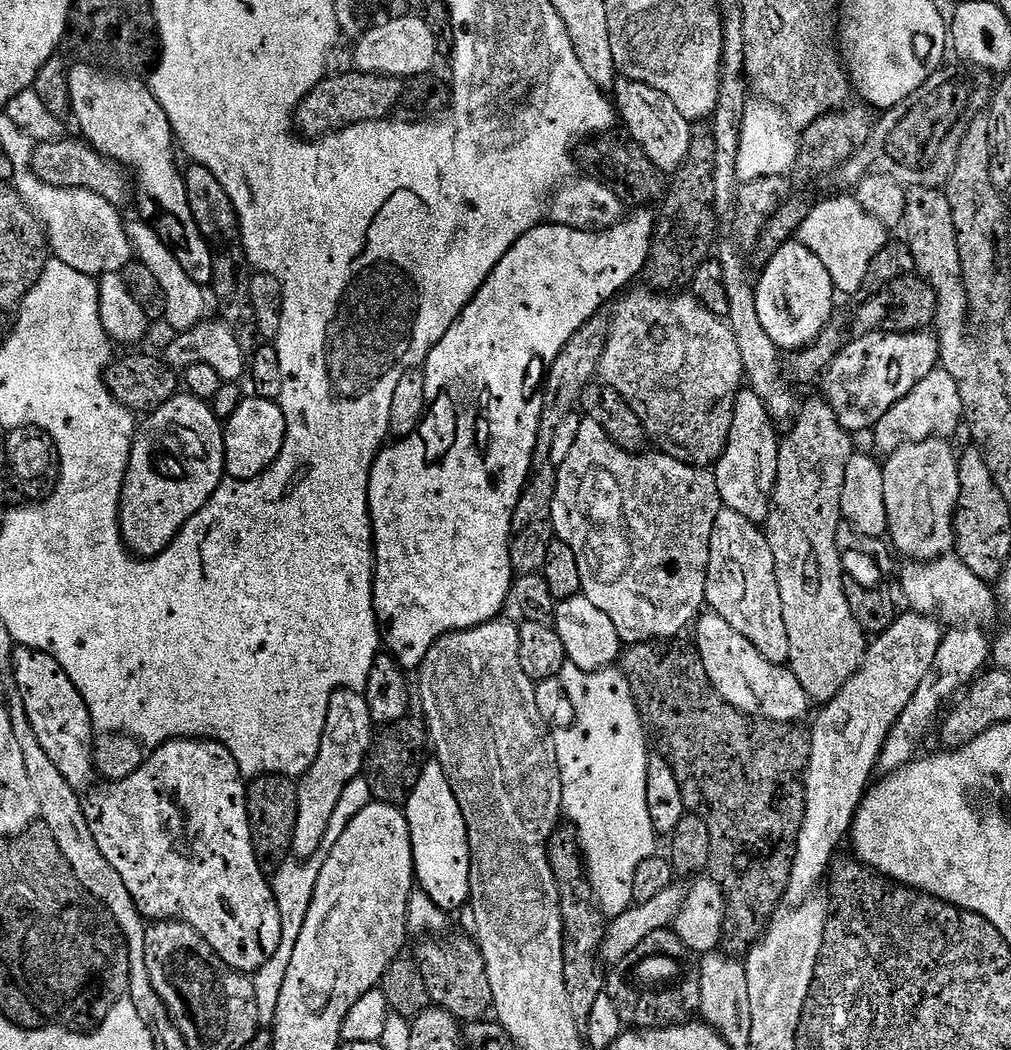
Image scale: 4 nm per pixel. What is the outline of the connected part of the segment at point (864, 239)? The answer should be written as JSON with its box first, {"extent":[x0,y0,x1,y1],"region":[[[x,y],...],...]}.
{"extent":[798,194,890,294],"region":[[[848,194],[836,196],[833,200],[821,199],[810,216],[802,222],[798,240],[820,259],[822,266],[826,266],[832,287],[837,293],[856,294],[866,278],[866,270],[870,268],[874,254],[878,254],[878,250],[889,243],[890,232],[863,209],[855,195]]]}

